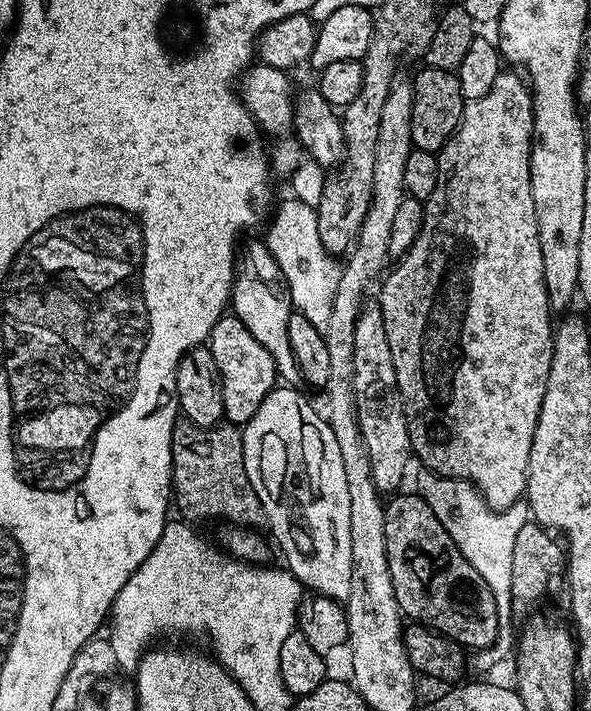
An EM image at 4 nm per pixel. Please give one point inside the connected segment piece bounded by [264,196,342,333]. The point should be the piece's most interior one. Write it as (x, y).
(312, 274)

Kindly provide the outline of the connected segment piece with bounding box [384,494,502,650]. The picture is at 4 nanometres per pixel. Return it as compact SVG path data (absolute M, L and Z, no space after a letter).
M396 494L384 505L386 518L386 558L390 562L390 578L394 582L394 594L398 598L401 613L409 621L423 625L435 633L463 645L465 649L483 650L492 647L501 635L502 621L498 618L498 606L486 578L466 562L466 558L454 546L454 538L446 534L446 526L438 522L438 514L430 510L423 496L400 496Z

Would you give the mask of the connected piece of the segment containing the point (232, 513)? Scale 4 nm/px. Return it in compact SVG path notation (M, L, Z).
M177 419L172 431L172 490L175 507L177 504L181 512L179 515L189 523L198 524L200 520L214 518L228 520L227 523L246 528L260 528L267 523L261 499L258 498L258 494L254 494L250 478L246 478L244 438L241 429L227 422L221 422L215 428L203 428L191 424L186 419Z

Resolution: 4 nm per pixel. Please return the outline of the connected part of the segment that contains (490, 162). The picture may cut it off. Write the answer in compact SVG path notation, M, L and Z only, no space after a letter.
M501 70L498 78L494 78L494 86L490 86L490 94L482 94L482 98L465 103L464 118L460 127L440 147L439 152L435 153L438 168L437 186L425 203L422 230L418 238L414 238L414 246L410 246L405 256L399 257L397 264L400 265L392 273L389 271L379 285L381 288L378 303L382 318L386 322L386 338L390 338L390 354L394 354L394 370L398 374L398 390L402 394L406 410L406 422L415 459L420 459L425 469L435 472L438 476L468 480L484 495L484 501L497 510L521 503L522 497L528 491L530 448L534 442L534 430L538 426L538 414L542 410L542 398L546 398L546 380L550 378L552 369L554 309L548 301L542 266L542 242L538 242L538 214L534 210L534 194L530 190L533 130L531 87L523 75L512 70Z

